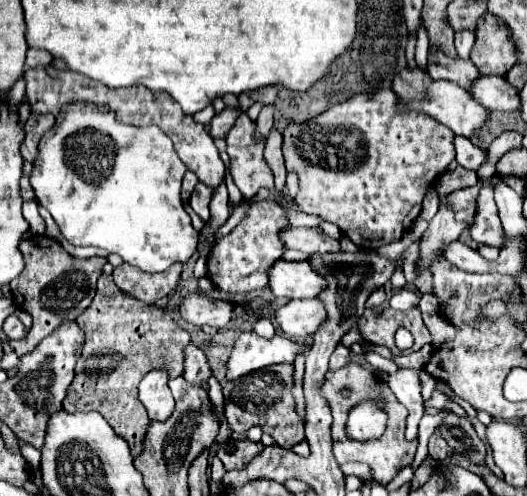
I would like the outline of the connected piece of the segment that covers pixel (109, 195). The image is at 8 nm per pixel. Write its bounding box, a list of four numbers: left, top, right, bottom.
[31,101,197,273]

